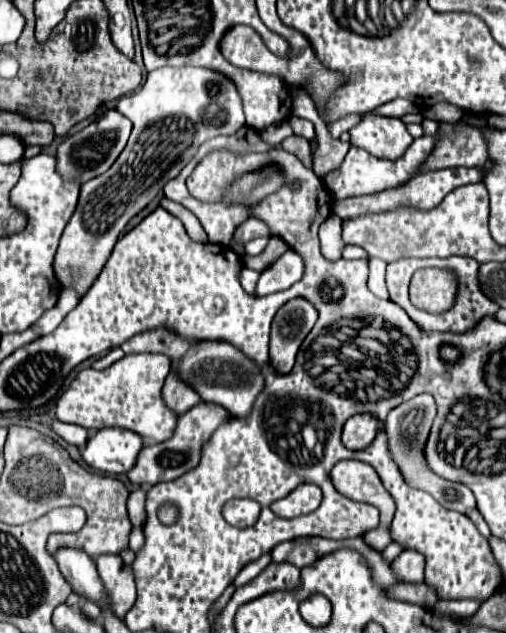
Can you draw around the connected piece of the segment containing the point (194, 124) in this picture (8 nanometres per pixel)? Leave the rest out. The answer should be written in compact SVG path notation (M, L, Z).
M165 66L149 72L145 84L137 92L119 98L115 110L133 122L129 142L105 174L81 186L75 214L63 230L53 260L61 288L75 288L79 298L99 276L127 222L185 168L199 146L209 138L235 134L245 126L235 86L229 86L219 72L195 66Z

